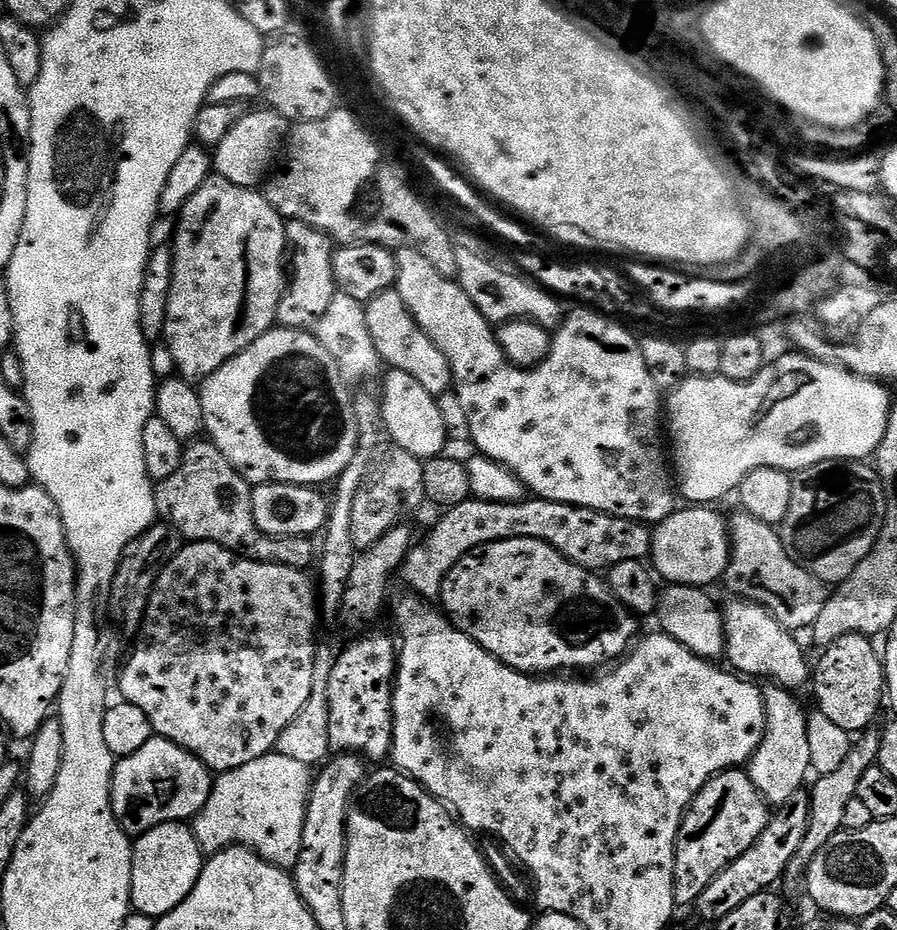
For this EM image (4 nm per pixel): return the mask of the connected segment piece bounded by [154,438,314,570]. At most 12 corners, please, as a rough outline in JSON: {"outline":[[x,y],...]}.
{"outline":[[211,439],[155,485],[156,515],[188,542],[313,567],[309,537],[258,530],[253,485]]}

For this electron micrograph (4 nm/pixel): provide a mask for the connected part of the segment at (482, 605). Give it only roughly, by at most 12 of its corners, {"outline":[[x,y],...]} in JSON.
{"outline":[[495,540],[438,600],[529,674],[619,661],[637,617],[603,575]]}

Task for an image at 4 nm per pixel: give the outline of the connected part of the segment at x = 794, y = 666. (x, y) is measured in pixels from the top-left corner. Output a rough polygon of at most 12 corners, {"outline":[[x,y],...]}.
{"outline":[[761,604],[723,605],[737,673],[797,690],[810,660]]}

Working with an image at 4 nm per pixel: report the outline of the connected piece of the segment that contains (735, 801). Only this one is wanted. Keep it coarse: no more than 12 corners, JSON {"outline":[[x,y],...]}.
{"outline":[[747,771],[712,776],[676,835],[674,898],[695,905],[766,830]]}

